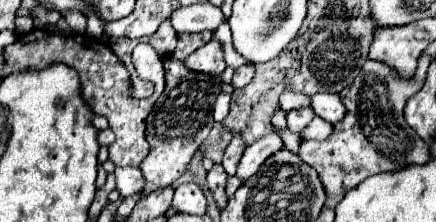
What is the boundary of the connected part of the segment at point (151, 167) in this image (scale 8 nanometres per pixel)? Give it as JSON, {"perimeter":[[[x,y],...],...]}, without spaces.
{"perimeter":[[[174,57],[164,59],[164,69],[166,89],[160,95],[160,101],[156,101],[146,121],[146,137],[152,147],[150,155],[140,163],[140,169],[146,179],[146,193],[168,187],[184,175],[190,159],[194,157],[198,147],[208,139],[214,127],[214,103],[216,97],[222,93],[220,75],[194,73],[184,65],[184,61]]]}

